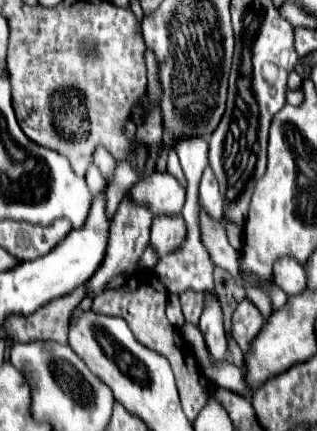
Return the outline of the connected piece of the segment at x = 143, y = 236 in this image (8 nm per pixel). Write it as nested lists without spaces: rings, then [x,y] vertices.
[[[123,199],[113,221],[111,221],[111,245],[107,251],[107,257],[101,265],[101,269],[97,269],[97,273],[85,283],[87,287],[87,297],[95,299],[97,295],[101,295],[107,285],[113,281],[113,277],[121,275],[121,273],[133,273],[139,265],[141,253],[149,247],[149,227],[151,227],[151,219],[153,215],[149,213],[147,207],[135,203],[133,199]]]

